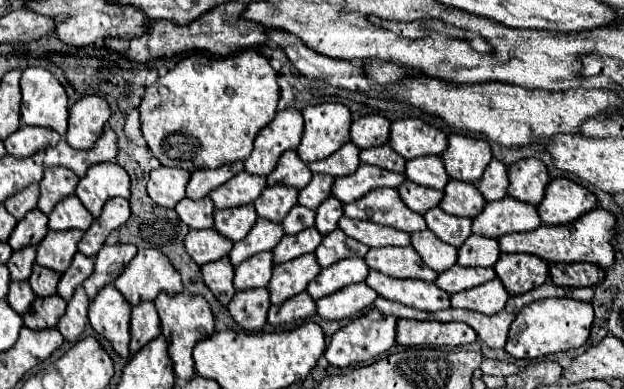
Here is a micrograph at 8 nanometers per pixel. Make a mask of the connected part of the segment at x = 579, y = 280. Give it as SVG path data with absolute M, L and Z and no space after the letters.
M591 263L551 265L551 281L559 287L595 287L603 281L605 271Z

